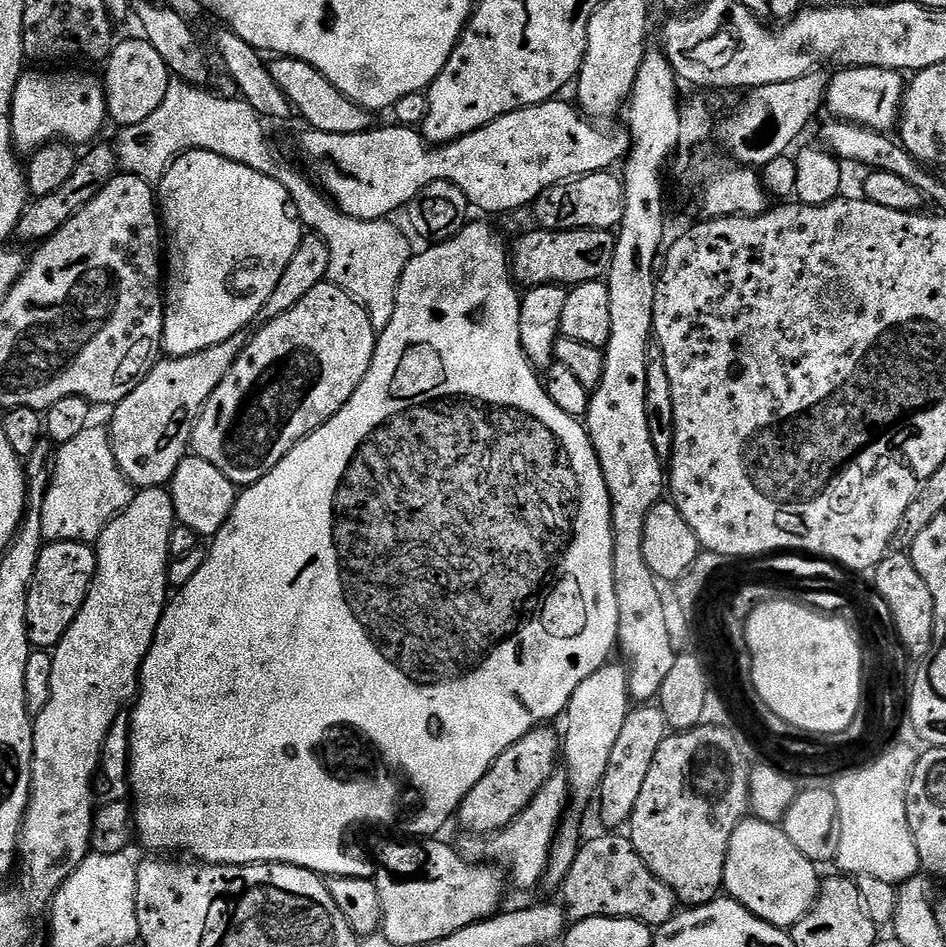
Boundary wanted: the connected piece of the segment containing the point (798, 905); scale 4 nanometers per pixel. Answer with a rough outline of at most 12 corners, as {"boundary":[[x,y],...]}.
{"boundary":[[780,824],[730,834],[723,891],[791,930],[822,883]]}

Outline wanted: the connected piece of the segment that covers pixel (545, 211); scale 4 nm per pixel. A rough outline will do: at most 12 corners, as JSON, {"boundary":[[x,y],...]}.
{"boundary":[[615,171],[555,184],[537,198],[549,232],[619,229],[624,181]]}

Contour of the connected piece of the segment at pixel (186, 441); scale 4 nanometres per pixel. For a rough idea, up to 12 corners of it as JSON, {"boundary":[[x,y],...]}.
{"boundary":[[244,349],[161,358],[111,409],[120,475],[167,485]]}

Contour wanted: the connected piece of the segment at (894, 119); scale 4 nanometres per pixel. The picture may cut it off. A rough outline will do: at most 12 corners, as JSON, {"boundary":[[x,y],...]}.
{"boundary":[[848,66],[828,82],[835,119],[891,133],[905,77]]}

